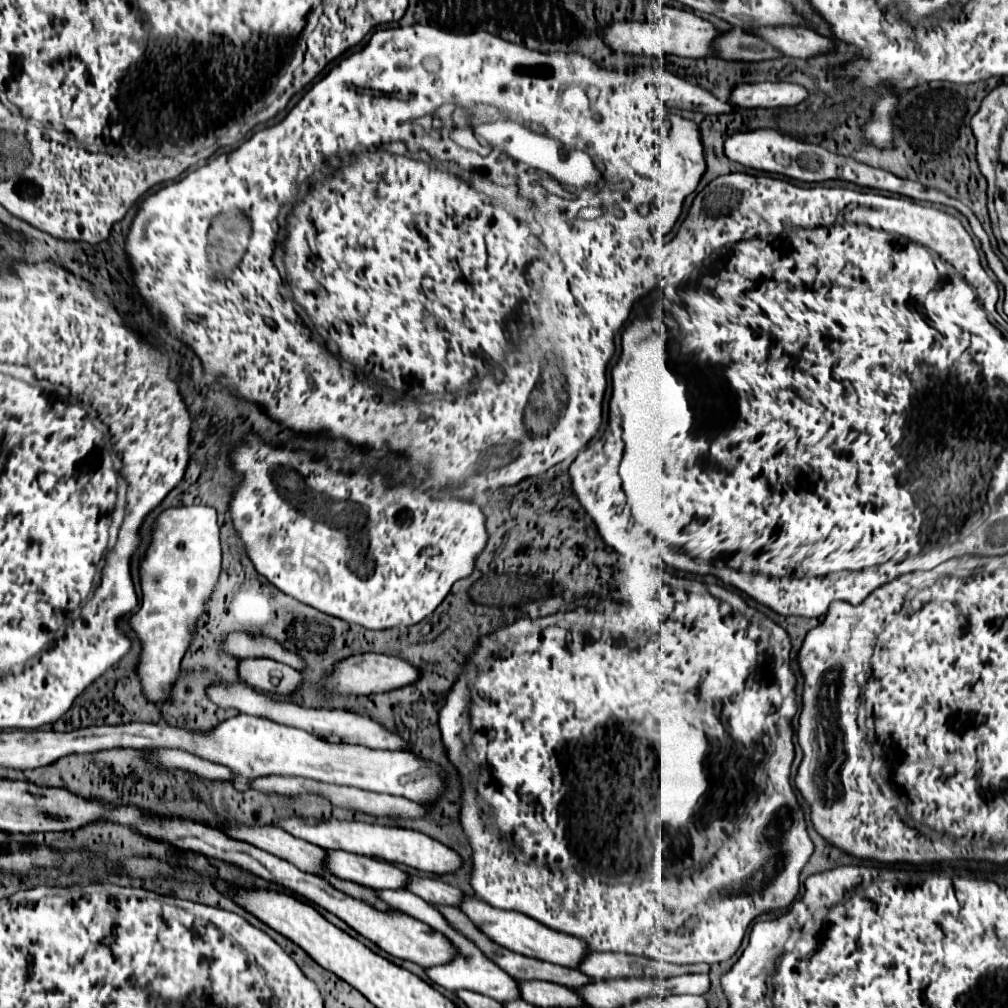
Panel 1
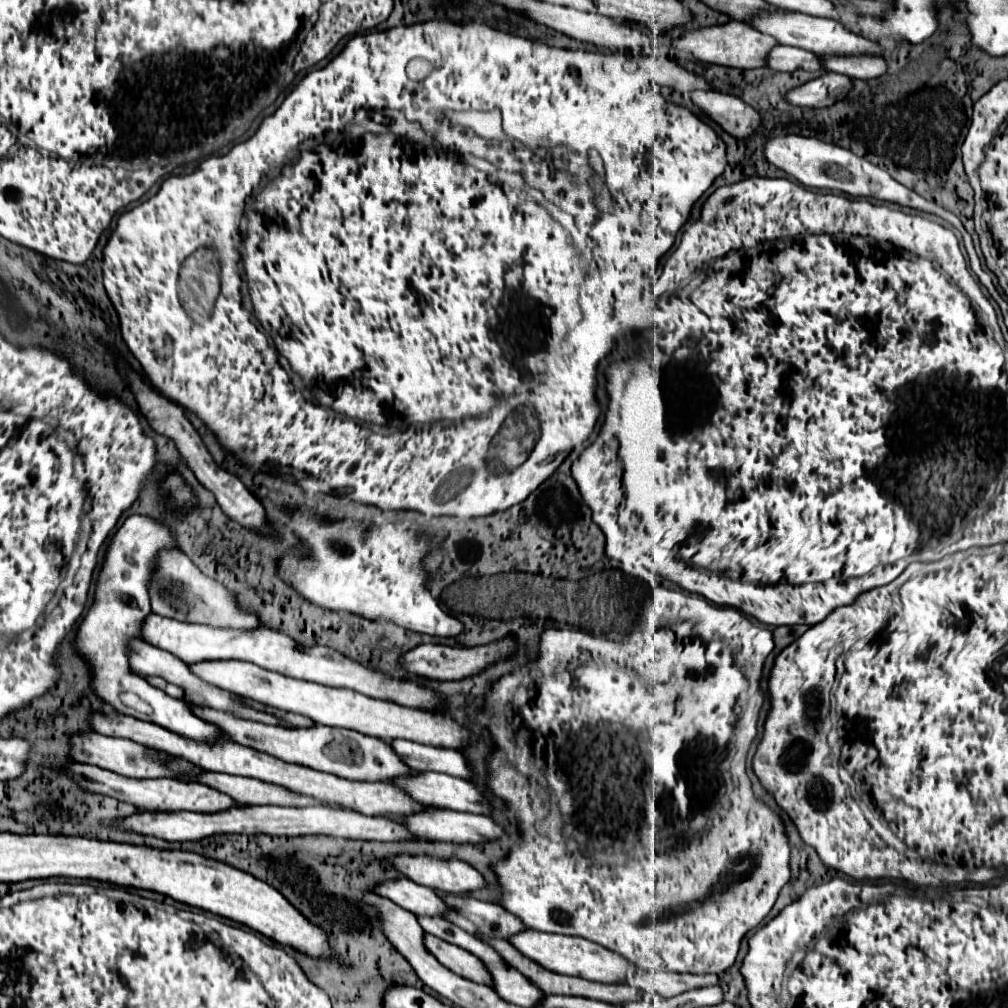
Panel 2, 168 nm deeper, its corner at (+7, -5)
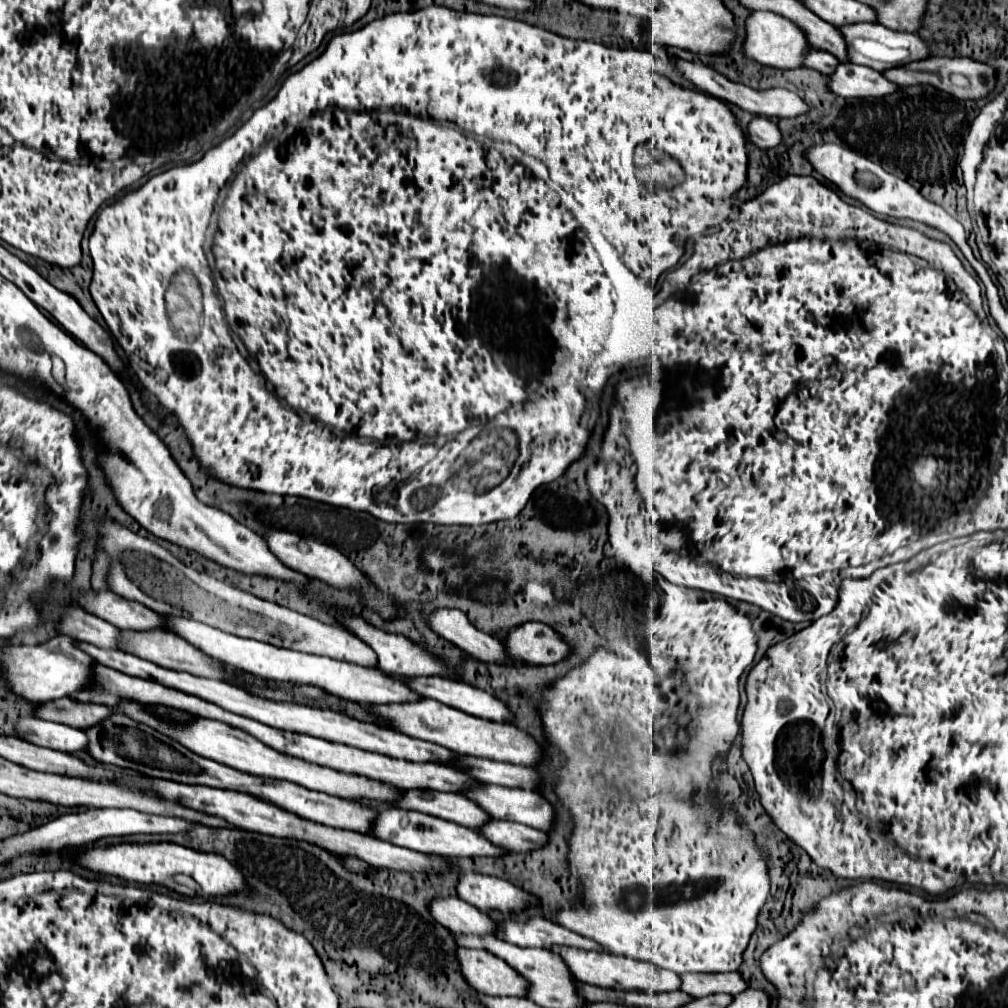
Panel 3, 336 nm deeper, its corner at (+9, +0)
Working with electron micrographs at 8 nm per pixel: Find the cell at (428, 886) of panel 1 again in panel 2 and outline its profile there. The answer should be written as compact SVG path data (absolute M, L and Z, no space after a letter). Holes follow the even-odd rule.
M447 895L449 903L447 919L459 927L463 927L471 935L483 935L489 939L509 939L519 931L527 931L525 923L511 915L507 909L495 903L477 901L473 897Z

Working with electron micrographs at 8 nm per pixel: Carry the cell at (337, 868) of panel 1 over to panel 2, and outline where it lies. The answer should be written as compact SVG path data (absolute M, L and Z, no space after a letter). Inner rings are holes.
M397 879L393 883L383 883L377 887L377 895L391 899L403 909L415 913L417 917L439 917L443 919L447 913L447 903L429 887L413 883L411 879Z

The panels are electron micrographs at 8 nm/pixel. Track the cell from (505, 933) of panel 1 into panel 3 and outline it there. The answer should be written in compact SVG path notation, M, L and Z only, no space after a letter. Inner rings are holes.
M551 946L553 954L561 956L571 974L587 984L601 986L601 988L615 988L615 990L647 990L647 992L669 992L679 988L679 976L671 970L661 970L651 962L633 960L627 956L617 956L609 952L595 952L595 950L581 950L573 946Z

